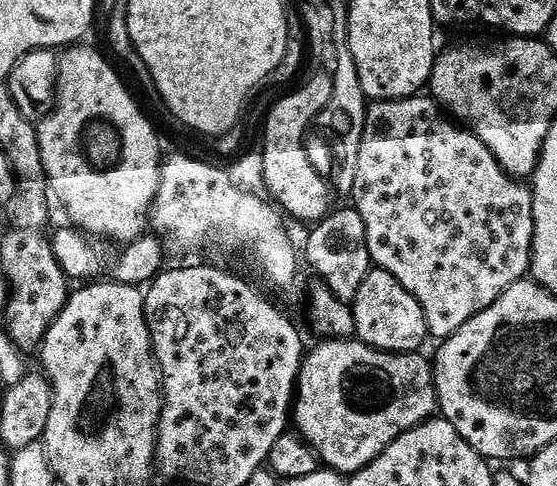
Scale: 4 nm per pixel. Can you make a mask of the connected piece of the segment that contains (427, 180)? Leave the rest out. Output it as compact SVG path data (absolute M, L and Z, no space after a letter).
M428 94L407 96L405 100L382 100L373 103L366 118L364 141L358 154L358 170L354 174L354 190L351 195L358 214L362 214L362 222L366 222L366 242L373 265L398 278L398 282L418 302L418 306L422 306L422 314L428 323L429 337L437 336L437 341L440 342L447 340L462 326L466 326L470 318L489 308L503 292L510 290L510 286L529 275L532 266L532 239L536 233L531 187L509 176L490 154L488 147L471 130L457 126L451 119L448 121L443 118L448 119L442 115L440 105Z

